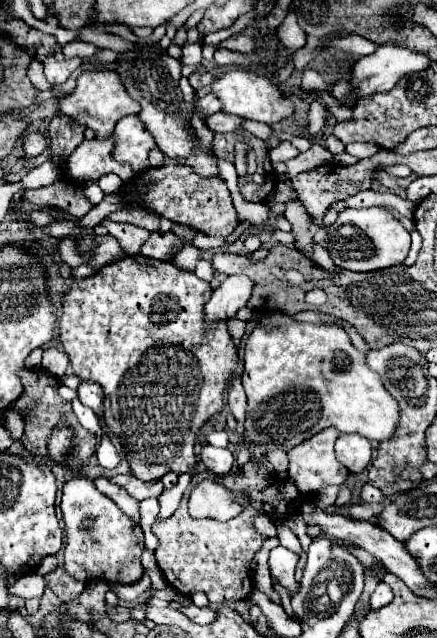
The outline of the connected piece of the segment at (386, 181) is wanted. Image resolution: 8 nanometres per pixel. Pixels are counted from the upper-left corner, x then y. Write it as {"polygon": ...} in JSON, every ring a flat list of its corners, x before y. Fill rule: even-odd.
{"polygon":[[378,170,378,172,376,172,376,180,378,180,384,188,388,188,388,190,406,190,408,184,410,184,414,178,418,178,418,176,416,176,416,174,410,174,408,178,398,178,398,176,390,176,390,174,384,172,384,170]]}

